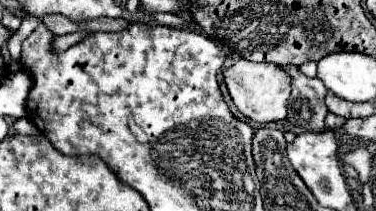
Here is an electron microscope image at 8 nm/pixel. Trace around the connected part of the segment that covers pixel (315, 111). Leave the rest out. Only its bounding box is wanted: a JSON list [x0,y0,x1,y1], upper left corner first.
[282,65,328,131]

